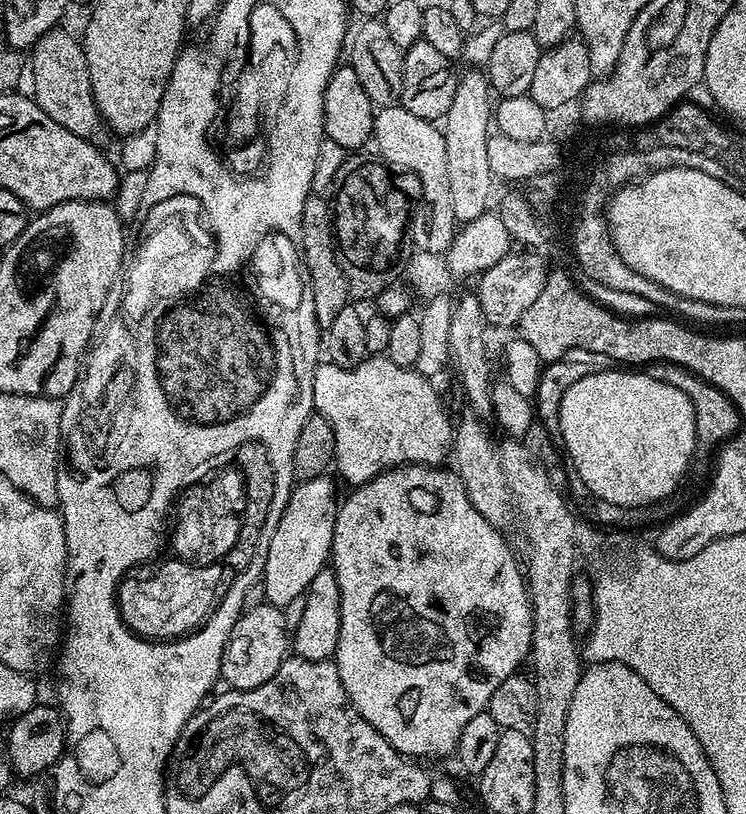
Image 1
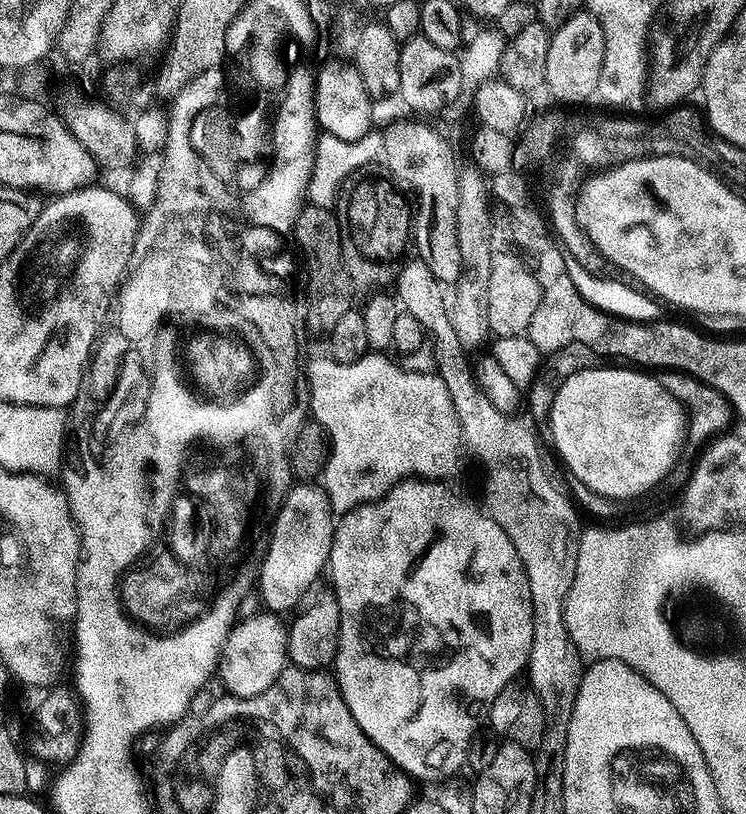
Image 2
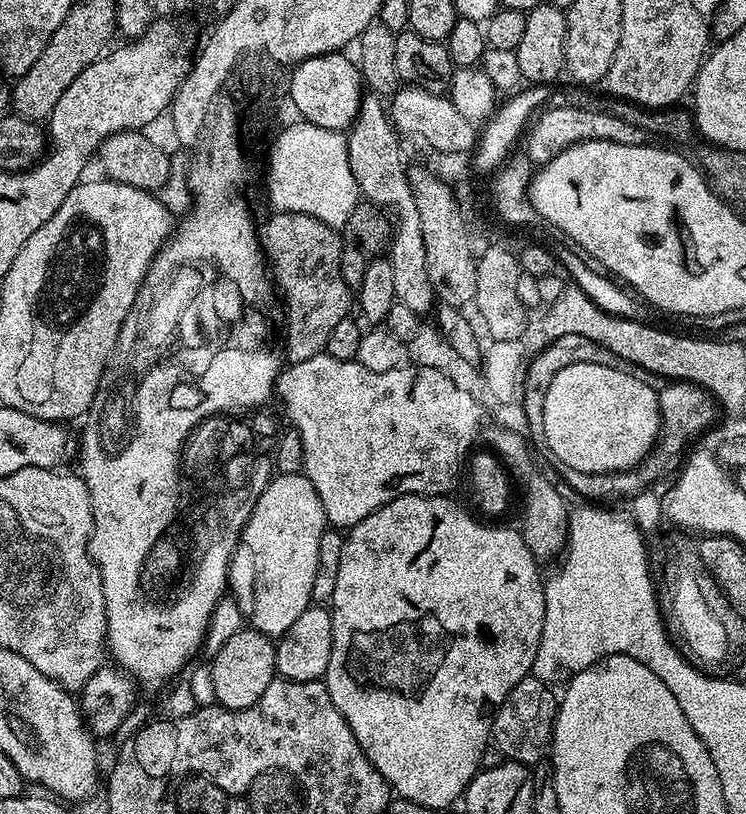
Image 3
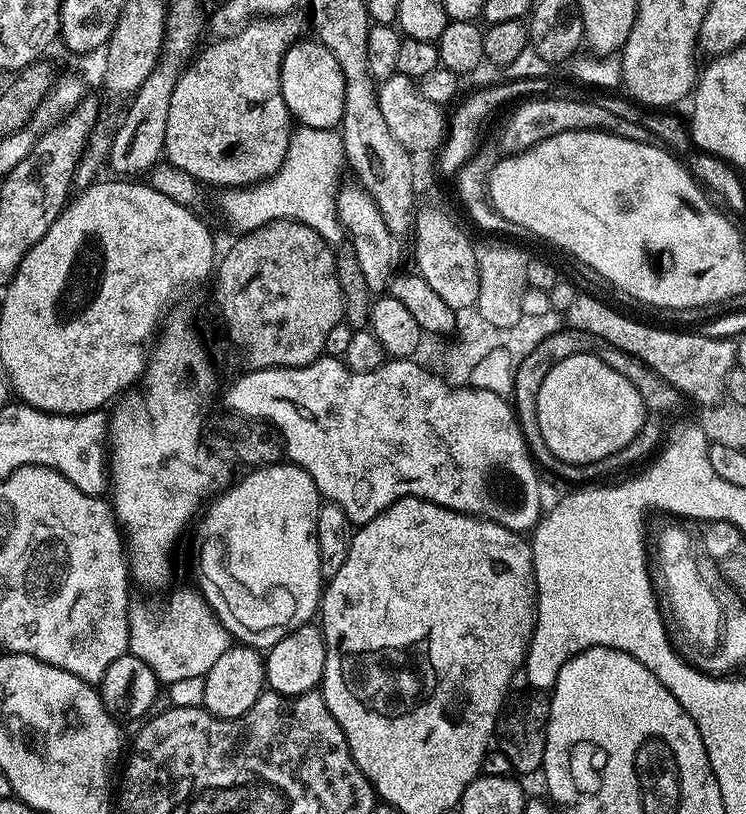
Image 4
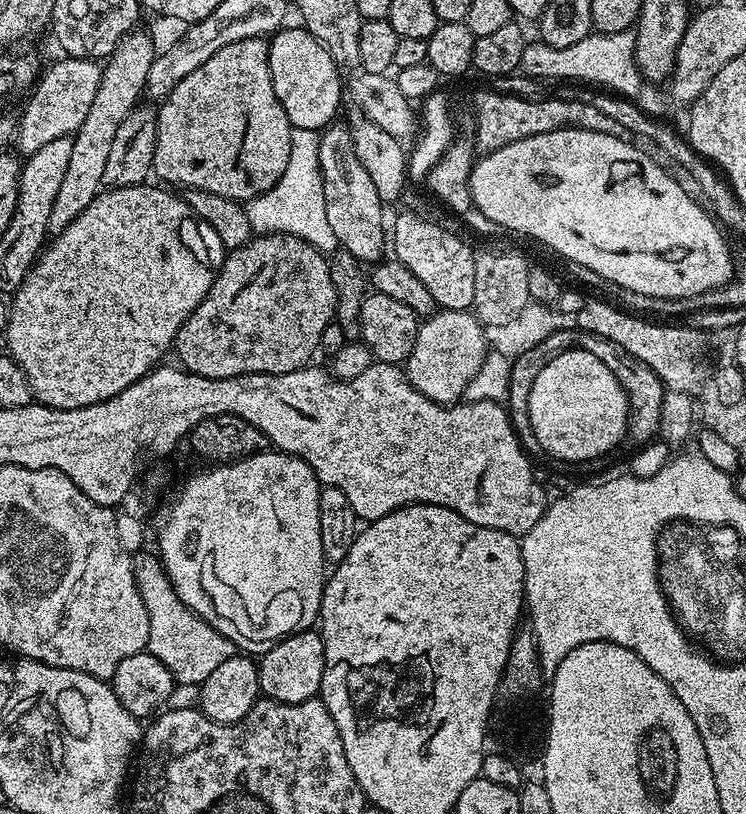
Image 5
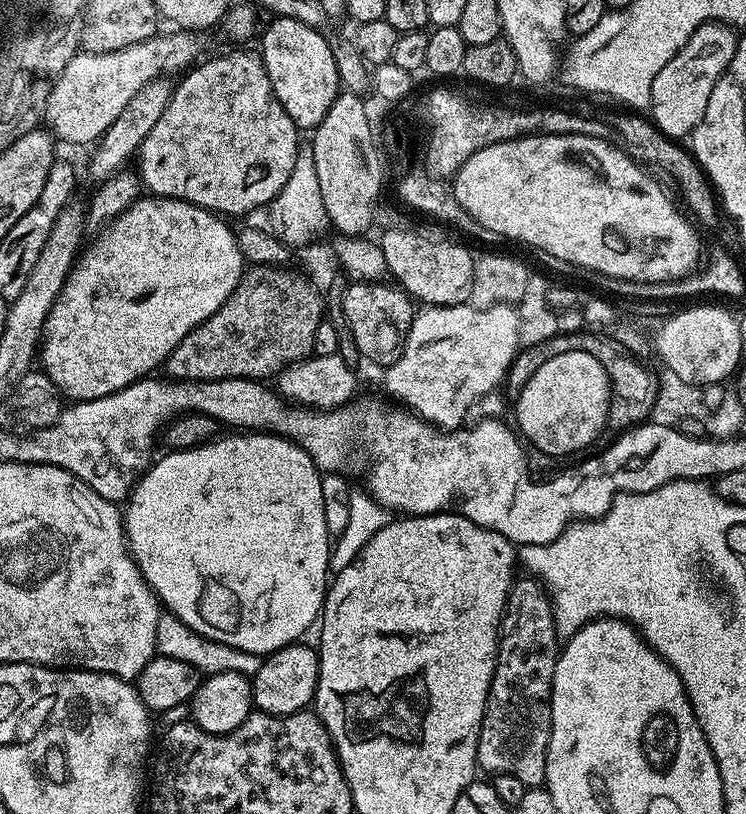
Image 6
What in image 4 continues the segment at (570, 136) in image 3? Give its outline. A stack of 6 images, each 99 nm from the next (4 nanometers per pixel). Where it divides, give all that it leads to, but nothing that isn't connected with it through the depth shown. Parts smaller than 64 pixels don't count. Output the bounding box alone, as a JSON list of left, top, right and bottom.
[504,94,654,156]

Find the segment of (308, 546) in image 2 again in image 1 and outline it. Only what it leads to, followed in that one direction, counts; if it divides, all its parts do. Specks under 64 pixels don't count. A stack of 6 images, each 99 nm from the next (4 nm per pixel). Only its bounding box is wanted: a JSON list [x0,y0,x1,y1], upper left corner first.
[262,474,338,606]

